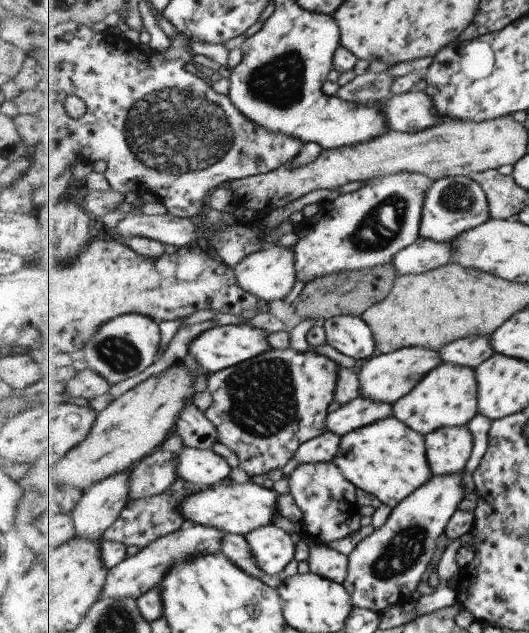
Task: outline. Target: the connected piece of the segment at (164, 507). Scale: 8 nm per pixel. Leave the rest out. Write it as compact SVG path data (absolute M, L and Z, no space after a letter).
M178 477L173 485L153 497L144 497L130 500L120 513L118 520L108 527L103 534L104 540L120 541L126 546L138 546L140 549L148 547L155 540L161 539L163 536L179 531L187 524L183 512L179 509L181 503L184 503L189 496L203 491L204 487L191 483Z

